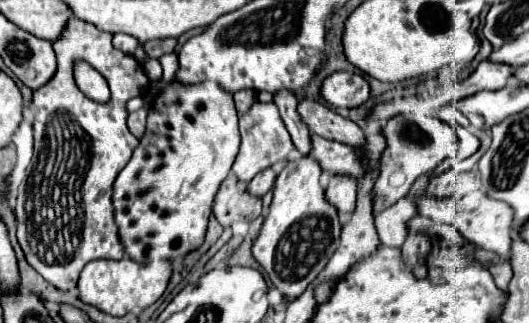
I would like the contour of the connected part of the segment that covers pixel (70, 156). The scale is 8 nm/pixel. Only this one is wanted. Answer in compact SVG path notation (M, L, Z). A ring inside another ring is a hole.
M71 20L71 28L67 28L67 36L63 40L55 40L53 48L57 54L59 68L51 82L41 86L33 92L33 104L37 108L35 120L33 120L33 136L35 136L35 152L33 160L27 168L27 180L19 184L17 190L17 240L25 252L27 262L55 288L69 290L75 288L79 272L83 266L91 260L121 260L123 248L119 244L119 236L115 232L115 216L113 216L113 204L111 204L111 184L115 182L115 176L125 168L127 160L133 154L133 148L139 144L139 140L127 130L127 100L141 96L149 88L149 80L141 68L141 64L111 44L113 34L103 32L95 28L93 24L87 24L85 20ZM77 58L87 60L95 70L99 70L111 90L111 102L99 104L83 96L83 92L77 88L73 78L73 62Z

